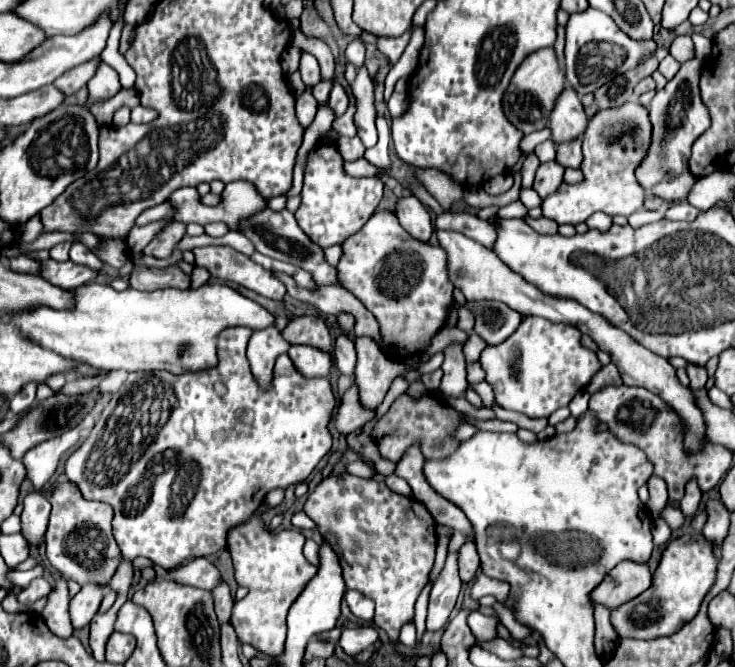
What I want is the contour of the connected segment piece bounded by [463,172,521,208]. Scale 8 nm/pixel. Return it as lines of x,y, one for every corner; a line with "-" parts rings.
515,172
515,184
509,192
501,194
501,196
491,196
483,189
470,190
469,188
464,190
463,200
473,206
473,208
485,208
485,206
505,206
513,200
519,198
519,190
521,190
521,172

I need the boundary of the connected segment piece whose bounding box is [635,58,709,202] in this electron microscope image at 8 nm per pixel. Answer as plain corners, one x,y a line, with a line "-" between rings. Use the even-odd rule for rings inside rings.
697,58
681,64
675,78
669,80
663,90
657,90
649,106
649,120
653,126
651,144
645,158
635,168
635,178
645,192
659,196
663,202
685,202
689,190
697,182
697,178
689,172
687,160
697,136
709,128
709,112
705,104
701,104
699,96
699,72
701,60

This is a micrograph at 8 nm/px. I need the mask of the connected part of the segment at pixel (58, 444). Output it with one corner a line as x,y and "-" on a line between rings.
75,426
69,432
63,432
61,436
53,438
53,440
45,440
25,452
21,462
27,470
27,478
35,486
35,490
41,490
45,486
45,482
53,476
61,456
65,452
69,452
73,446
77,446
81,428
83,426

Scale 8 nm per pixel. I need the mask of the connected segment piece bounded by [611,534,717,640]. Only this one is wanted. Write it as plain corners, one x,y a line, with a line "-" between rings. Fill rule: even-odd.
683,534
673,538
667,544
657,570
653,572
653,584
637,598
611,610
611,624
617,638
649,640
679,632
701,608
705,592
713,586
715,570
717,558
713,554
713,546
701,534

